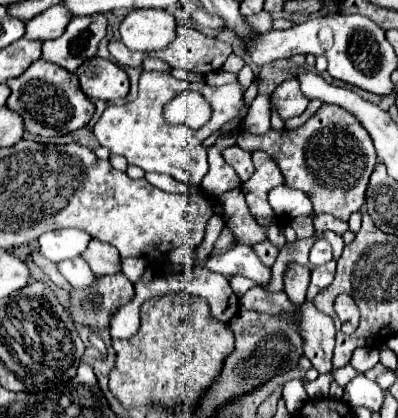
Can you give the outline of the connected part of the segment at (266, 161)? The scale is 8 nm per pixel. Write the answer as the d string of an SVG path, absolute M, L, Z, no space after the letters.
M254 152L252 154L256 172L248 182L242 184L242 194L246 198L246 204L250 208L250 214L256 218L260 226L268 226L268 222L276 220L270 204L268 204L268 192L274 186L284 184L282 172L276 166L276 162L266 152Z

